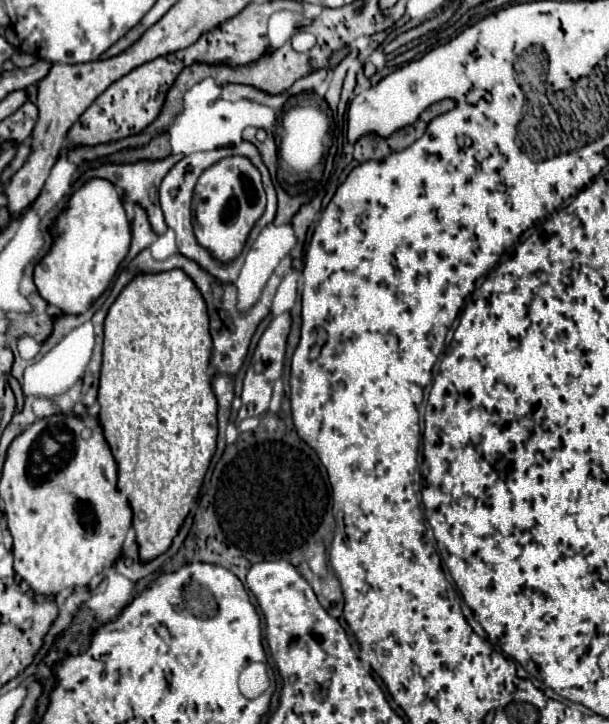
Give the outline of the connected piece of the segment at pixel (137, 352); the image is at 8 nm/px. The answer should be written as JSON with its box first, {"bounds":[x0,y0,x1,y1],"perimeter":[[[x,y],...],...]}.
{"bounds":[98,268,216,560],"perimeter":[[[174,268],[168,272],[156,272],[156,274],[138,274],[116,298],[116,302],[110,306],[106,320],[104,320],[104,358],[102,358],[102,374],[100,374],[100,390],[98,390],[98,402],[100,402],[100,424],[106,436],[106,442],[112,448],[112,454],[118,464],[118,488],[126,494],[130,500],[130,506],[134,510],[134,530],[136,530],[136,540],[140,546],[140,558],[142,560],[152,560],[158,554],[166,552],[172,538],[178,534],[178,528],[182,520],[186,518],[190,506],[196,500],[196,494],[202,486],[204,474],[208,470],[210,458],[216,450],[216,396],[210,386],[210,376],[208,376],[208,366],[210,366],[210,356],[212,356],[212,336],[208,330],[208,312],[206,312],[206,302],[196,290],[196,284],[184,270]]]}

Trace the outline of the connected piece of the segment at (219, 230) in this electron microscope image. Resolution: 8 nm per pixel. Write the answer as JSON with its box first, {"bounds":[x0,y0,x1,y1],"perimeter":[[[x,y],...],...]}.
{"bounds":[194,156,266,262],"perimeter":[[[246,156],[222,158],[220,162],[212,164],[210,168],[206,168],[202,172],[202,176],[198,178],[198,184],[194,188],[194,214],[196,214],[196,222],[198,222],[198,230],[194,234],[196,234],[198,242],[212,252],[214,258],[218,258],[220,262],[230,262],[232,258],[236,258],[242,252],[242,246],[244,246],[252,226],[264,212],[264,206],[266,206],[266,192],[264,192],[258,168]]]}

